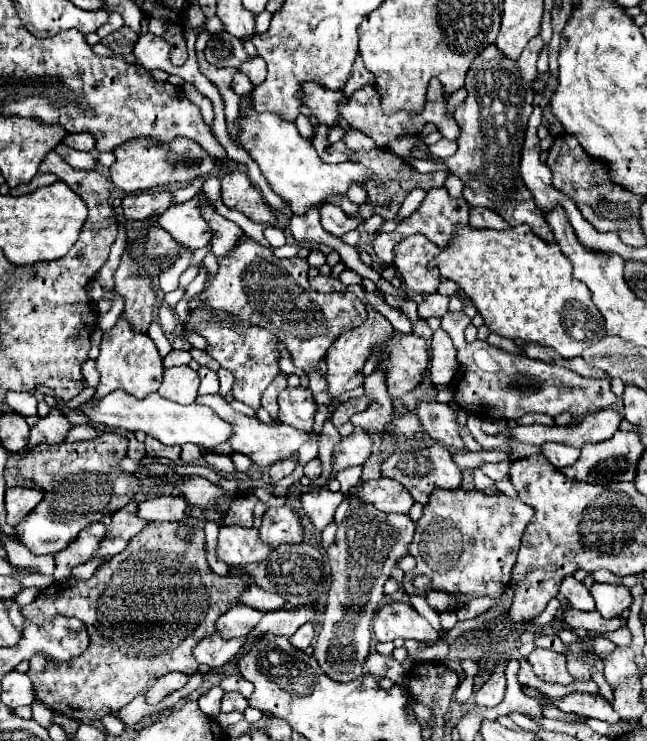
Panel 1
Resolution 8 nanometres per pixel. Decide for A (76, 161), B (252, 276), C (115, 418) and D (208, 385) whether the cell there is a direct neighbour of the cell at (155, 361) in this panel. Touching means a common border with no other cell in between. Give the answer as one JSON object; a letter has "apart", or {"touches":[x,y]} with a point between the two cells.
{"A":"apart","B":"apart","C":{"touches":[128,392]},"D":"apart"}

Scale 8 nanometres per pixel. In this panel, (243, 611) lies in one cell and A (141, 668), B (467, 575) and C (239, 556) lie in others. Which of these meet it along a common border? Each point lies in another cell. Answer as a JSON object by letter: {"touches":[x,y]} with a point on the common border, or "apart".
{"A":{"touches":[223,613]},"B":"apart","C":"apart"}

